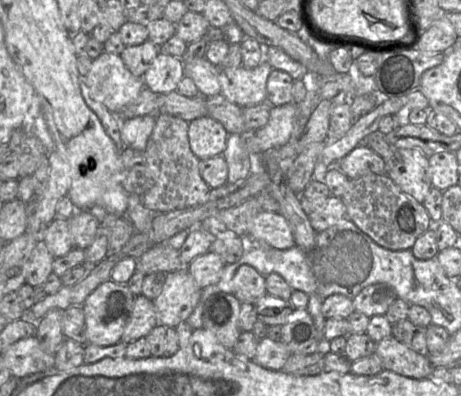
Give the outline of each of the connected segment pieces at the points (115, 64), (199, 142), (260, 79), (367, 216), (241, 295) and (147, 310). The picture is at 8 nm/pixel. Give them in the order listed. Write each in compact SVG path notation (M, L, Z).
M105 51L93 59L83 82L94 100L119 115L120 110L134 101L145 88L142 78L128 70L120 54Z
M208 115L189 123L190 148L199 160L222 156L229 135L220 122Z
M267 61L252 69L220 69L220 93L241 108L266 103L267 80L272 70Z
M368 174L350 180L342 200L346 206L346 218L349 218L377 245L389 250L411 250L416 240L435 224L423 204L403 192L387 174Z
M242 265L234 275L235 296L241 303L257 304L266 294L266 277L249 265Z
M143 295L135 296L131 316L121 341L129 344L145 338L158 323L158 315L153 301Z

